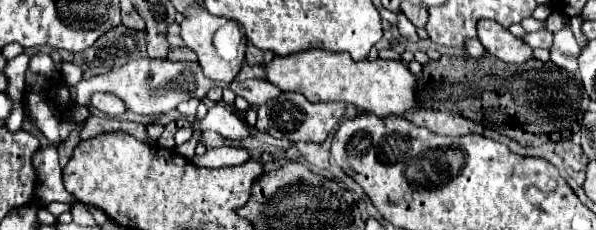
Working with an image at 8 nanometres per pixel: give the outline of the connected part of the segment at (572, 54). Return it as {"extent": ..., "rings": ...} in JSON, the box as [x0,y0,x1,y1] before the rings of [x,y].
{"extent":[550,26,580,72],"rings":[[[570,26],[554,34],[554,44],[550,48],[550,60],[568,72],[578,70],[578,56],[580,56],[580,46],[572,36]]]}

